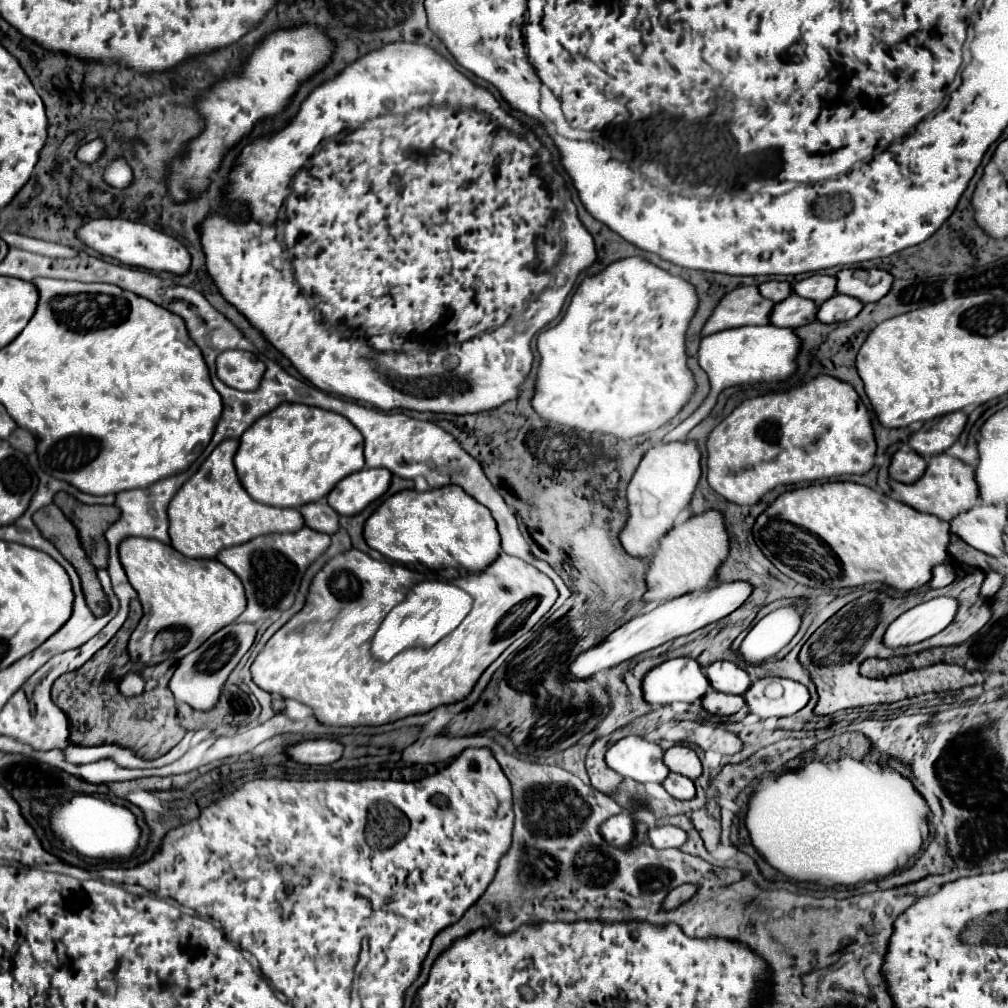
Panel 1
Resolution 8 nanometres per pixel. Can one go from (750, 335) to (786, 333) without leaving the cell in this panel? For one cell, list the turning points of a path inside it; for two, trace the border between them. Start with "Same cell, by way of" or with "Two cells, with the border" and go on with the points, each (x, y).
Same cell, by way of (768, 333)

